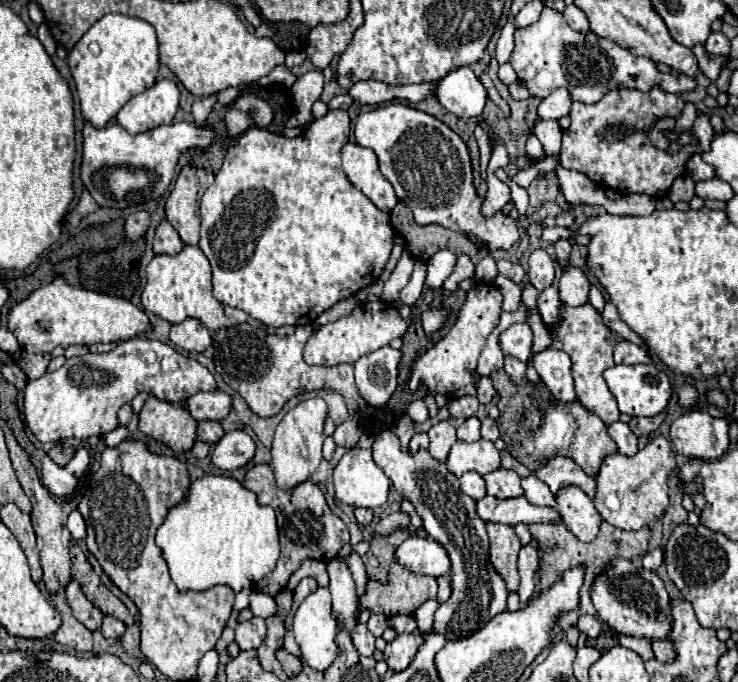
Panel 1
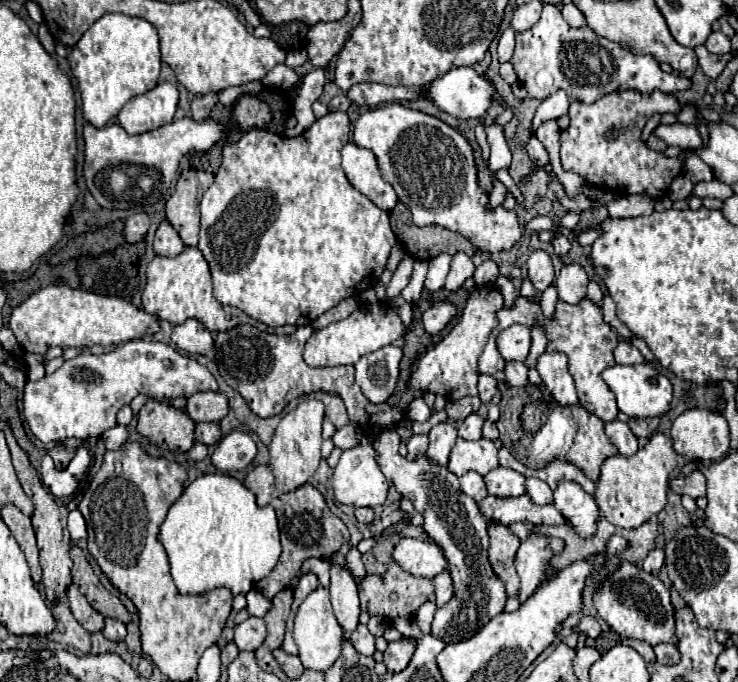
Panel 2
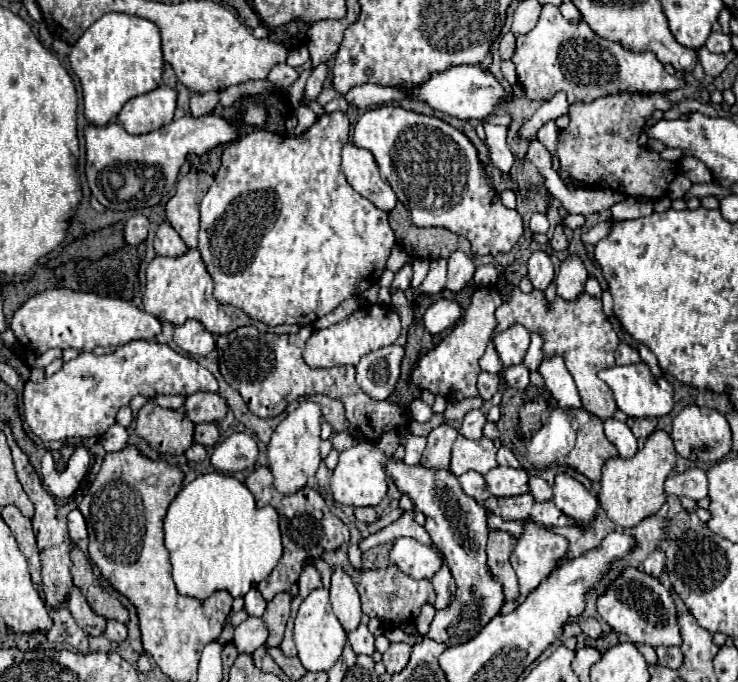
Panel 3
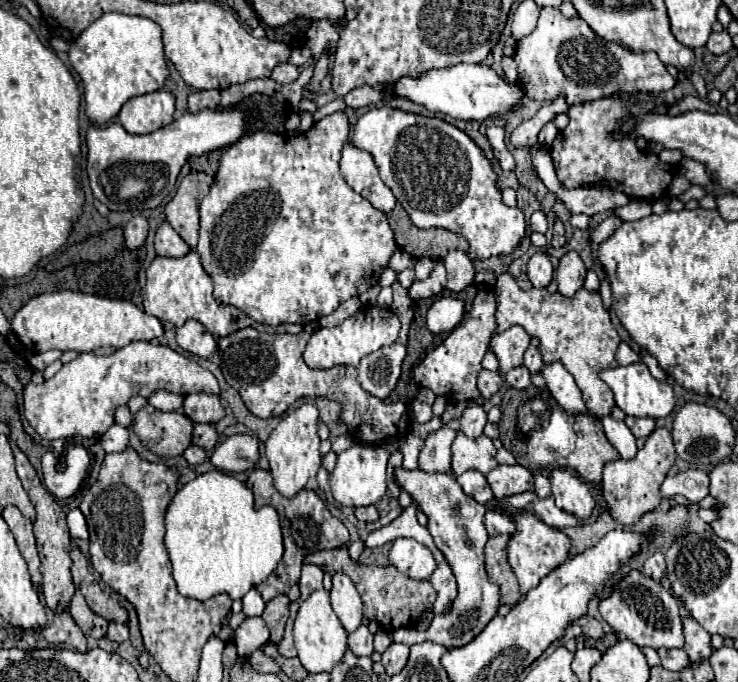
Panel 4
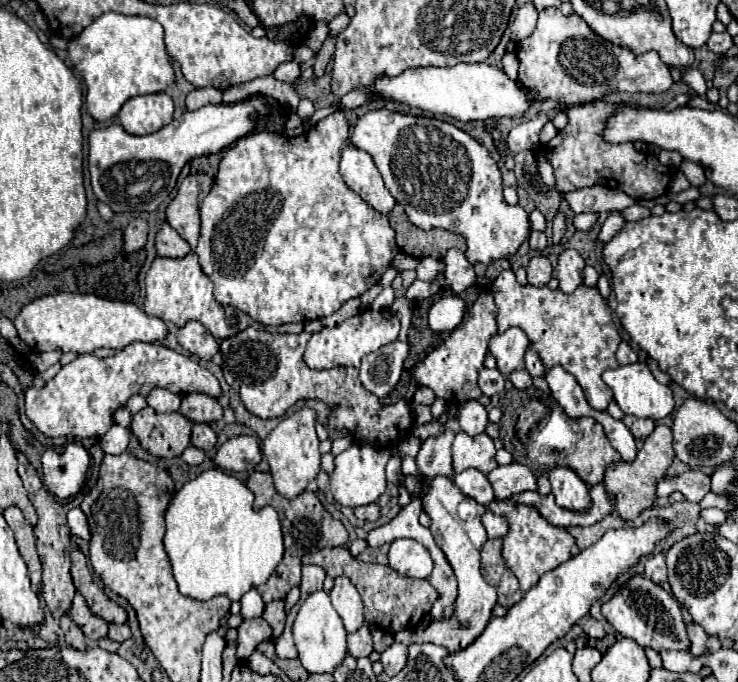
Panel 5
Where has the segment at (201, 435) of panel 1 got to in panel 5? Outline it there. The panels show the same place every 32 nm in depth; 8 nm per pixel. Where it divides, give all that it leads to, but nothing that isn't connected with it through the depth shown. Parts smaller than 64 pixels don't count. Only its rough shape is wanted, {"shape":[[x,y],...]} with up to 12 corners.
{"shape":[[194,424],[192,446],[212,450],[216,432],[208,424]]}

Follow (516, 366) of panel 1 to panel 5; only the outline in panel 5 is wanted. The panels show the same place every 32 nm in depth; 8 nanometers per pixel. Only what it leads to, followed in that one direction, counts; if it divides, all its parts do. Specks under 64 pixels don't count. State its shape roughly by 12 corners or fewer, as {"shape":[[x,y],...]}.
{"shape":[[526,368],[514,370],[508,378],[518,390],[532,386]]}

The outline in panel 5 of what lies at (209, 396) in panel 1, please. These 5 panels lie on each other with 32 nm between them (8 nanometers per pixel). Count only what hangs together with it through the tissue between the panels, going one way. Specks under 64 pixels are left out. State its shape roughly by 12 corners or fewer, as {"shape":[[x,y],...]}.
{"shape":[[186,394],[180,412],[192,422],[218,422],[224,408],[208,394]]}

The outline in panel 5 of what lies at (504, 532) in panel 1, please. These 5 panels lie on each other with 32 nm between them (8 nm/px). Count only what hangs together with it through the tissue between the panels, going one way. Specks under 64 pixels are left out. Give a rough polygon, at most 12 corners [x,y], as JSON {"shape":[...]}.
{"shape":[[504,538],[482,548],[484,578],[498,588],[498,604],[522,600],[518,580],[502,556]]}

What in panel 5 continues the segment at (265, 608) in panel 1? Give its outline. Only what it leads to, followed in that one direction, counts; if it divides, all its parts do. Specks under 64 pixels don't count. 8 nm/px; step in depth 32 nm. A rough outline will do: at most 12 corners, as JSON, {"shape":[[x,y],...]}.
{"shape":[[258,590],[242,596],[242,616],[256,618],[264,612]]}

